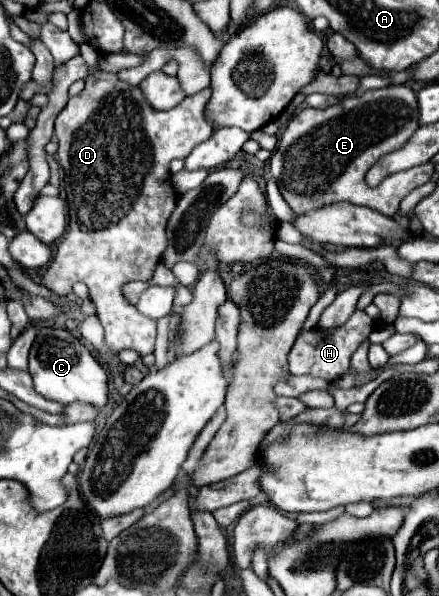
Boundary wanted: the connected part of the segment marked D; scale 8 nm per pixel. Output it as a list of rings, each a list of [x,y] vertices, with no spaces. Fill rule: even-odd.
[[[94,72],[86,78],[80,94],[72,96],[56,118],[54,134],[58,136],[58,162],[66,172],[64,190],[68,196],[68,232],[60,238],[56,256],[48,264],[42,284],[60,296],[68,296],[76,282],[84,282],[98,310],[104,328],[106,346],[118,356],[120,350],[132,348],[140,356],[154,352],[156,320],[146,318],[122,296],[122,286],[130,280],[150,280],[162,250],[166,248],[166,222],[176,206],[176,194],[170,184],[168,164],[174,158],[186,158],[194,146],[208,140],[212,126],[204,120],[204,106],[211,97],[211,88],[185,97],[172,110],[158,112],[146,106],[142,92],[134,86],[122,86],[116,74]],[[86,124],[86,134],[76,134]]]

